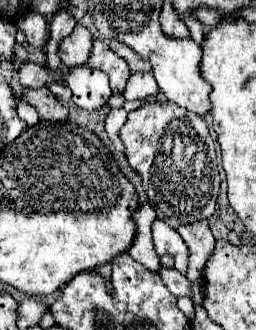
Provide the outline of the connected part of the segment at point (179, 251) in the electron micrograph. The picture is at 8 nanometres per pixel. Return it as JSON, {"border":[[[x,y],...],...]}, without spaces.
{"border":[[[155,220],[153,222],[153,242],[155,242],[155,250],[159,256],[171,254],[175,260],[175,270],[179,270],[181,274],[187,272],[189,248],[183,242],[183,238],[177,234],[175,228],[165,224],[163,220]]]}

